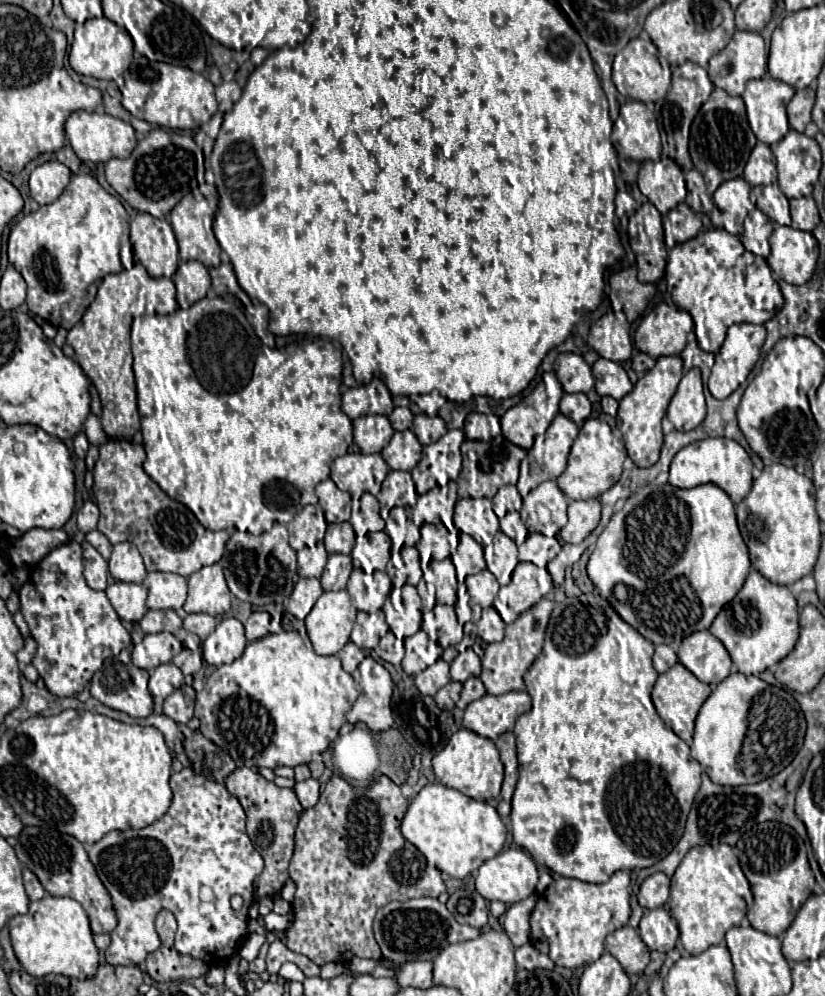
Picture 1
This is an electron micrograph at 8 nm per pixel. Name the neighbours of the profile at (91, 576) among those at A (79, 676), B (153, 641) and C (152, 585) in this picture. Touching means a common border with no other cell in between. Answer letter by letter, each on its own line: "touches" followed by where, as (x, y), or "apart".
A: touches (83, 573)
B: apart
C: apart

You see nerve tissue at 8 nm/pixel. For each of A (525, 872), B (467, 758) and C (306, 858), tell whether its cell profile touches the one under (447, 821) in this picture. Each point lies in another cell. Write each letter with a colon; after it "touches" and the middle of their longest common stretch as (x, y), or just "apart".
A: touches (487, 859)
B: touches (463, 793)
C: touches (415, 845)

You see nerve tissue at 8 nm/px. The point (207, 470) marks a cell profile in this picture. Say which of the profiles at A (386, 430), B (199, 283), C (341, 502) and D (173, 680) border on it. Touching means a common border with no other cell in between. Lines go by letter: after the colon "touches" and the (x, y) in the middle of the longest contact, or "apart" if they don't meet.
A: touches (352, 433)
B: touches (199, 300)
C: touches (315, 487)
D: apart

